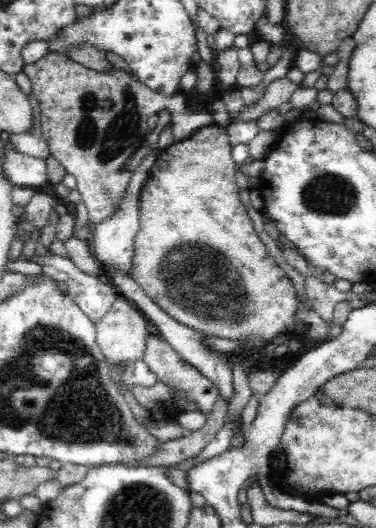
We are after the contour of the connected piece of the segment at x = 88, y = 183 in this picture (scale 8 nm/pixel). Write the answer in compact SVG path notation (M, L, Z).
M46 53L38 62L25 64L23 71L27 74L31 92L36 95L38 101L39 128L48 143L51 156L61 162L68 174L75 176L76 188L88 210L89 222L94 225L111 217L111 214L120 208L130 178L116 178L116 174L122 174L122 170L132 155L143 146L147 136L151 133L150 127L147 125L149 116L157 114L160 110L167 110L171 114L171 122L174 124L174 142L189 139L197 129L214 124L211 114L189 112L182 93L169 97L162 93L156 93L136 77L130 77L119 69L114 70L113 73L100 73L100 71L74 62L66 55Z

